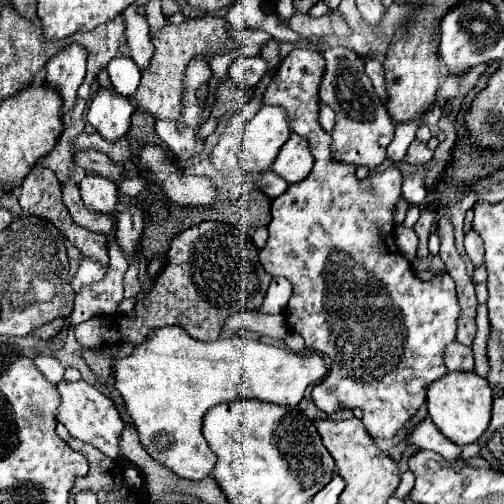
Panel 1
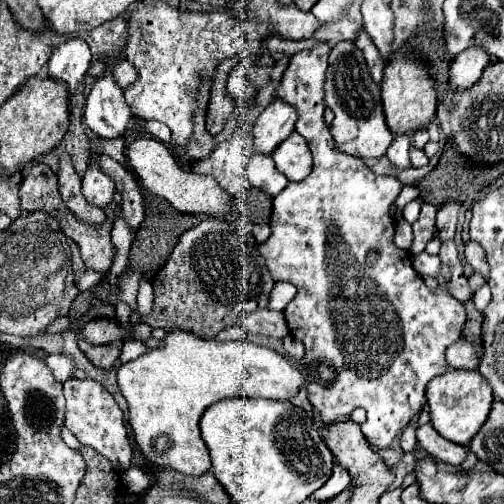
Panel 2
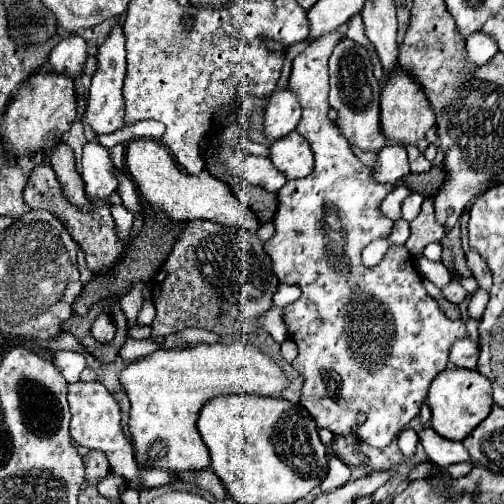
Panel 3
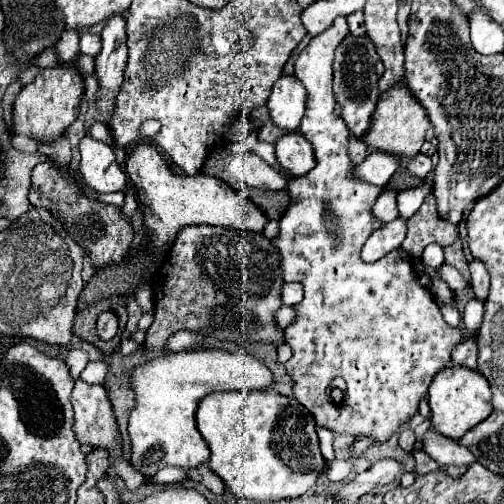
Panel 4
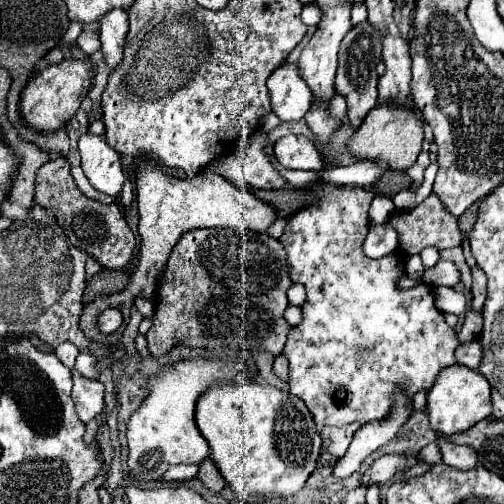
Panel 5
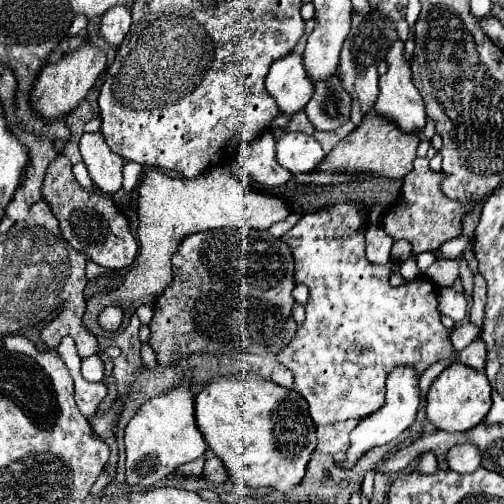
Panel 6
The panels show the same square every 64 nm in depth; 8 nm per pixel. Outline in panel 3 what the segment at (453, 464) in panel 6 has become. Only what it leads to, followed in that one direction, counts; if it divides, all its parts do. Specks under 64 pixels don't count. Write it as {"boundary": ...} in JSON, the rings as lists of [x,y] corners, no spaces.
{"boundary":[[[424,426],[418,432],[418,438],[420,438],[420,444],[424,446],[426,454],[430,456],[430,460],[438,466],[452,466],[452,464],[470,460],[470,454],[462,442],[450,442],[446,438],[442,438],[440,434],[436,434],[434,428],[430,428],[430,426]]]}

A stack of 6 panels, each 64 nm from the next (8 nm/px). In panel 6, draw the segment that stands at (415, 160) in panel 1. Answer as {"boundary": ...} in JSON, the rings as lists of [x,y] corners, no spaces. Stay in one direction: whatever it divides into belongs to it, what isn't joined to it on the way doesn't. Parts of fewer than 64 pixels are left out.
{"boundary":[[[416,158],[412,172],[404,178],[404,188],[400,194],[400,200],[386,212],[382,218],[384,230],[394,238],[394,240],[408,240],[412,244],[412,254],[420,254],[426,250],[436,252],[444,240],[452,240],[460,236],[460,226],[462,226],[462,216],[474,208],[476,202],[460,204],[450,198],[446,198],[440,190],[442,174],[434,174],[428,168],[428,158]]]}

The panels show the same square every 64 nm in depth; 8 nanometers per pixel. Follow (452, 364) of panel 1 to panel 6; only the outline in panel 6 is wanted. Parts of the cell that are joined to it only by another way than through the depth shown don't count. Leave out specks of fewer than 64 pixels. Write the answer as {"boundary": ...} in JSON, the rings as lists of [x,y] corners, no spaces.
{"boundary":[[[476,338],[472,344],[468,344],[464,350],[458,352],[458,362],[474,368],[474,370],[484,370],[484,364],[486,364],[486,344]]]}

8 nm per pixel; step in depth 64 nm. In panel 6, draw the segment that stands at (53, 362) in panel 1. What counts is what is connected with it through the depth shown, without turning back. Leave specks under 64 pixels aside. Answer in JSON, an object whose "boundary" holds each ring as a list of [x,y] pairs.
{"boundary":[[[98,356],[82,358],[82,376],[88,382],[100,382],[104,378],[104,364]]]}

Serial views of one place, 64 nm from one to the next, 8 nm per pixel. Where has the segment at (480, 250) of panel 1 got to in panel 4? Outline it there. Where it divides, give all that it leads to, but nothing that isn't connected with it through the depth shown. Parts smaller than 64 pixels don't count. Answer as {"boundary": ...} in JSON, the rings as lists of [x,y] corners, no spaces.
{"boundary":[[[472,260],[470,262],[470,272],[472,272],[472,290],[478,298],[486,298],[488,296],[488,290],[490,290],[490,276],[488,276],[488,270],[484,268],[484,264],[480,260]]]}

